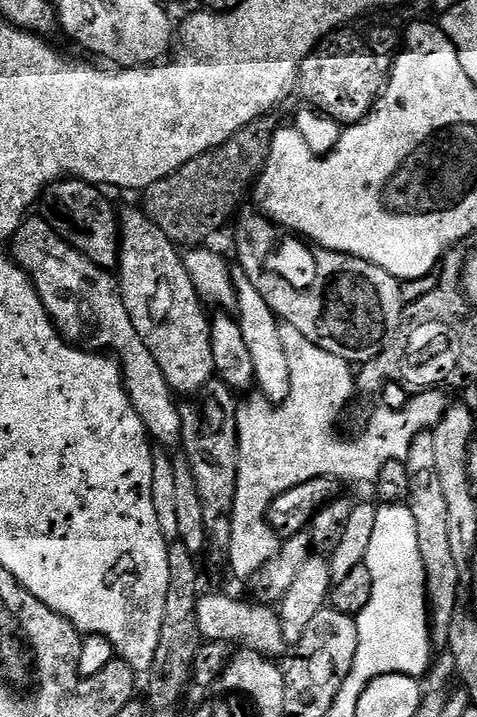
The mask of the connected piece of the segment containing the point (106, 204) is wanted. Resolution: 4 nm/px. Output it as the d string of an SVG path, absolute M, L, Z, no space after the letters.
M65 178L49 184L40 193L38 208L41 208L42 218L55 232L64 239L74 250L78 250L94 266L115 269L120 263L120 221L118 219L118 208L115 208L108 200L100 197L101 189L94 184L88 184L85 180Z

